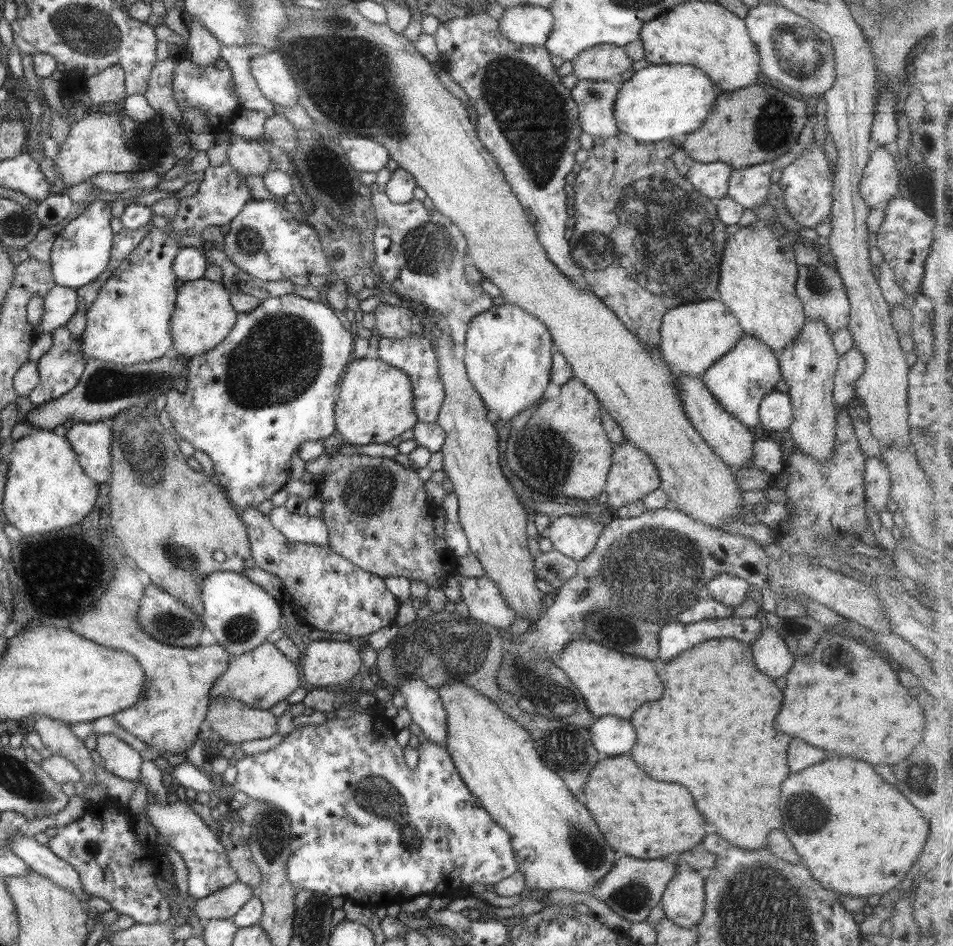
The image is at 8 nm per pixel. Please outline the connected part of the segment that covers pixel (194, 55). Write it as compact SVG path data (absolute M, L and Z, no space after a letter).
M185 16L185 22L190 32L190 38L186 45L190 60L196 66L208 66L214 64L221 58L220 42L215 40L209 33L204 24L200 24L194 16Z

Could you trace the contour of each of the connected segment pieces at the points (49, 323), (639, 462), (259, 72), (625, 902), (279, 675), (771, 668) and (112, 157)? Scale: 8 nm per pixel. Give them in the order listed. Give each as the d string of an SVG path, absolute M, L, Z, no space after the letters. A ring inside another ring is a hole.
M55 285L43 299L44 315L35 329L35 336L41 333L54 332L54 329L65 326L77 312L78 296L76 289Z
M628 440L613 446L610 470L605 492L609 496L608 507L615 509L636 500L642 501L661 483L658 469L650 456Z
M276 50L256 54L250 60L251 73L264 96L278 106L293 108L298 104L298 89L289 67Z
M621 856L620 858L622 860L616 860L612 870L596 884L592 894L631 923L645 921L652 908L661 902L669 880L681 870L676 869L670 859L646 862L646 860L636 860L630 856Z
M264 641L254 650L230 659L228 669L216 679L211 688L210 698L236 699L251 707L270 711L274 704L286 700L298 687L300 687L298 663L284 656L275 643Z
M770 625L763 627L751 646L758 670L770 678L784 676L794 664L796 657L790 652L784 638Z
M109 111L107 114L92 114L80 122L76 122L70 128L70 136L59 143L59 152L53 161L67 188L80 184L100 172L147 171L154 165L152 157L134 152L126 147L126 142L122 137L120 115L113 111Z

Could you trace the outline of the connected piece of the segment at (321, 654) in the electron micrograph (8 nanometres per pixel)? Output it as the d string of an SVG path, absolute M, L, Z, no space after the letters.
M310 641L301 661L302 674L308 684L324 688L332 684L344 684L360 674L363 669L359 647L350 641Z

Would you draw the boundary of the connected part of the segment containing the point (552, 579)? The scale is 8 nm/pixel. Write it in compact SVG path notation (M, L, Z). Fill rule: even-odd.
M556 549L542 552L535 558L534 564L536 576L543 578L557 589L576 574L577 568L577 561Z

